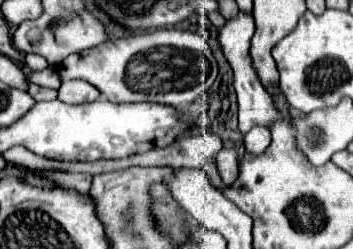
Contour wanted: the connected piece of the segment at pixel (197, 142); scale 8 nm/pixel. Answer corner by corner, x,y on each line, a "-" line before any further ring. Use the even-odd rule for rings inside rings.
210,132
198,134
198,136
186,136
178,138
170,146
164,148
154,148
148,154
140,156
128,156
126,158
126,168
128,166
174,166
174,168
204,168
206,174
210,176
212,184
220,188
222,180
216,172
214,166
214,156
216,152
222,150
222,138

